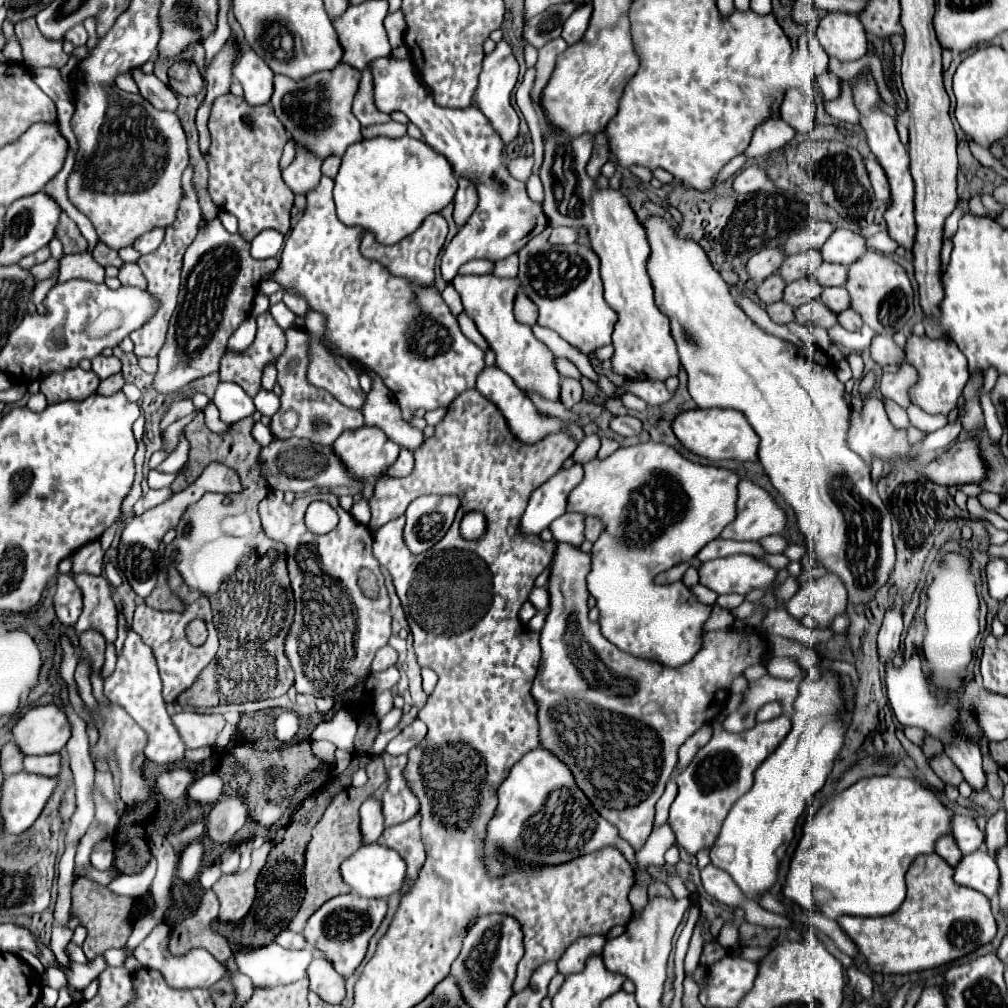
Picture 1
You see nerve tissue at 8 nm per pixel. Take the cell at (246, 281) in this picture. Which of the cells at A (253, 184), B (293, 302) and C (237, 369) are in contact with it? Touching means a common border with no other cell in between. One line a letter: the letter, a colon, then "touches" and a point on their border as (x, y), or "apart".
A: touches (243, 238)
B: apart
C: touches (220, 360)

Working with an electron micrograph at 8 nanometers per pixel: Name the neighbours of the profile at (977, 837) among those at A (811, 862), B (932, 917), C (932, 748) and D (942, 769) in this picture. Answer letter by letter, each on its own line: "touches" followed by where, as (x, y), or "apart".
A: touches (950, 822)
B: apart
C: apart
D: apart

